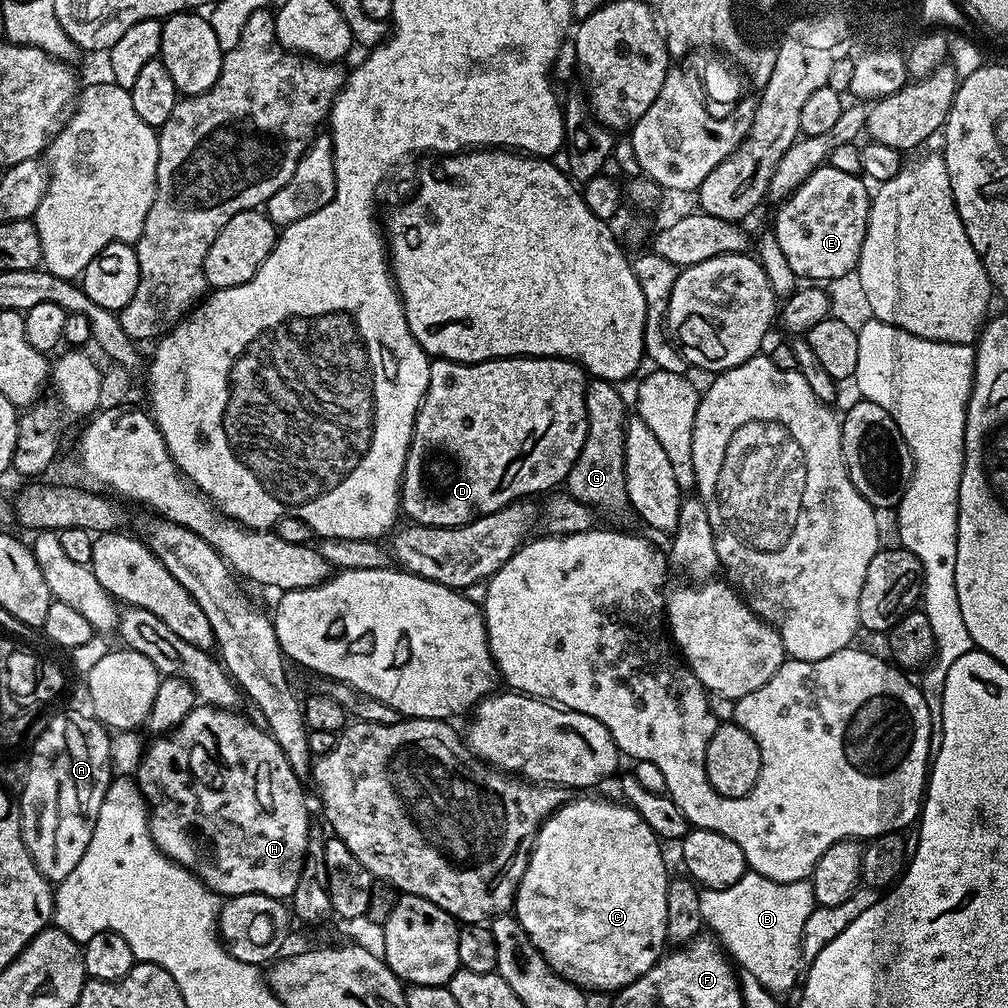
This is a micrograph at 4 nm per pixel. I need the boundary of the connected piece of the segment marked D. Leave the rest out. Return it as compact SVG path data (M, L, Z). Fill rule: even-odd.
M507 356L501 360L487 360L477 364L459 364L453 360L433 359L430 363L430 382L416 415L410 450L406 454L404 477L400 483L400 506L403 515L408 515L407 519L411 523L424 524L427 528L457 528L469 524L479 516L494 514L499 508L504 508L521 498L535 497L535 492L548 494L557 486L563 485L586 442L586 390L589 383L589 377L575 360L559 360L557 356Z

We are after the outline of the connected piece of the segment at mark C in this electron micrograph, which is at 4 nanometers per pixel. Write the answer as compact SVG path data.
M569 799L557 812L545 818L541 824L536 841L532 844L532 853L528 855L528 865L522 874L522 882L516 891L514 915L517 922L526 930L528 941L546 958L546 962L559 976L565 976L572 984L581 990L597 988L600 992L615 993L630 982L642 978L646 970L650 970L665 955L668 931L666 930L666 890L670 879L668 864L664 861L664 852L660 837L646 826L646 822L627 803L607 804L604 800L572 800Z

